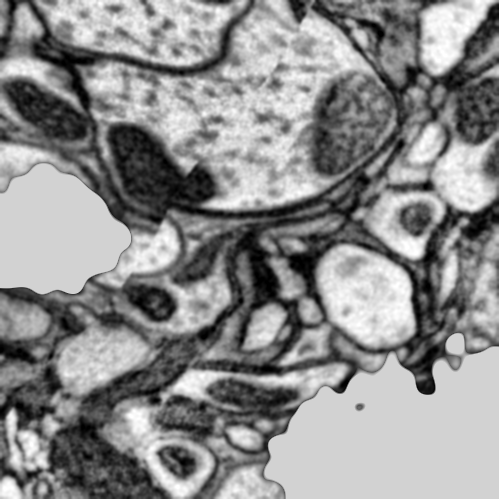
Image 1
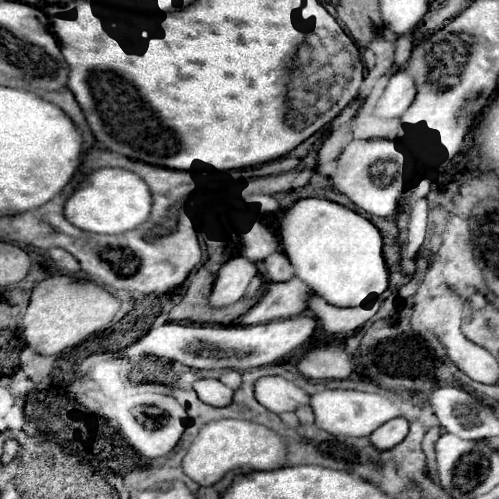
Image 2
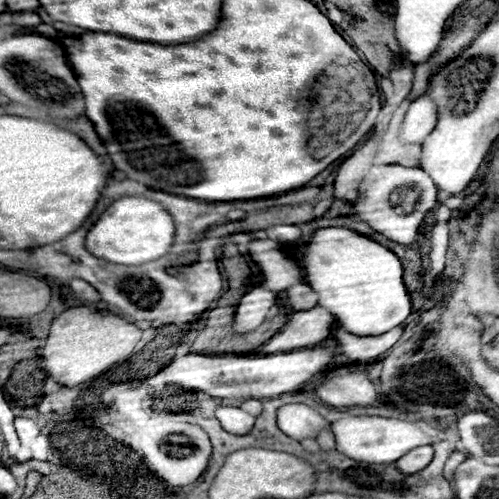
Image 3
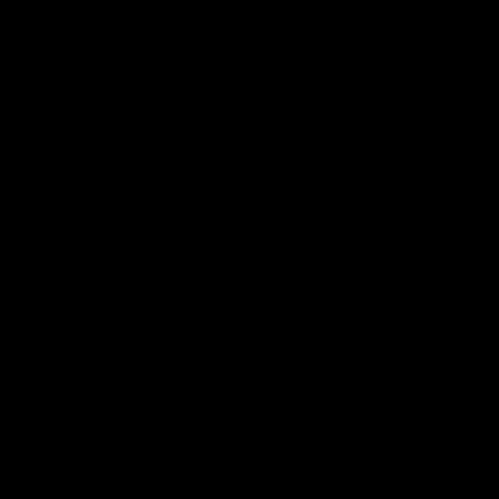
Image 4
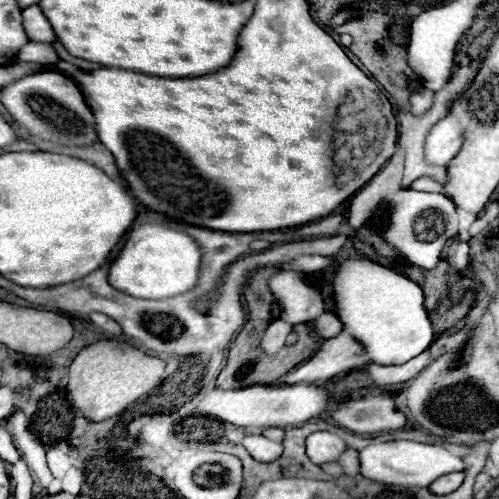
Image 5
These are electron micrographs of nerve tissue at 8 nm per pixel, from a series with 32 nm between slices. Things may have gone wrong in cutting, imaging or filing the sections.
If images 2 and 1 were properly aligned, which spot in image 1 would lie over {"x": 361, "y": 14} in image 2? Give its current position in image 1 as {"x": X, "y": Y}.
{"x": 397, "y": 60}

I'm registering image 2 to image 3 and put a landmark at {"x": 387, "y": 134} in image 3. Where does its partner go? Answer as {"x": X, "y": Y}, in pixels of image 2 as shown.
{"x": 368, "y": 107}

